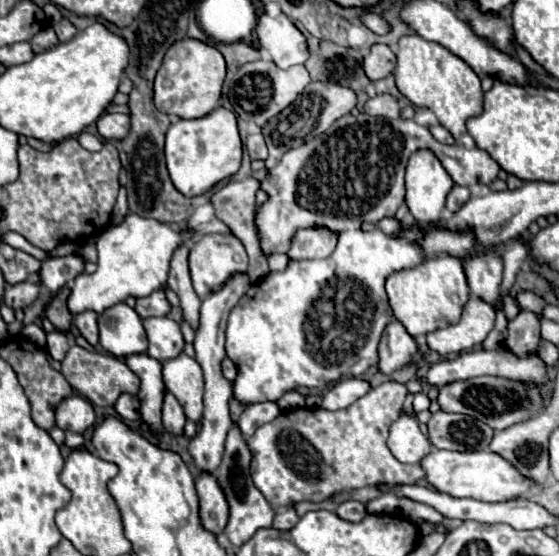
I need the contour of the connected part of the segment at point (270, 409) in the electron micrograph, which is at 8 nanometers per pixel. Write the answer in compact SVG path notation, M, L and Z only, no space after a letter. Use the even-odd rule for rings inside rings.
M262 401L262 403L248 405L240 415L238 425L242 435L252 435L260 425L276 419L278 415L280 415L280 407L276 401Z

